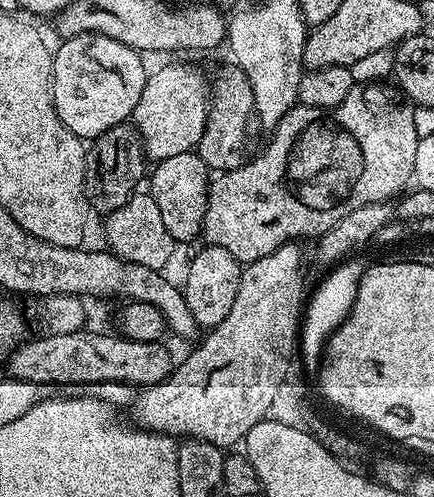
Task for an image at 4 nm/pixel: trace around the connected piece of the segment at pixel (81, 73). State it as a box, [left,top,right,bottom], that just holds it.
[54,32,148,142]

